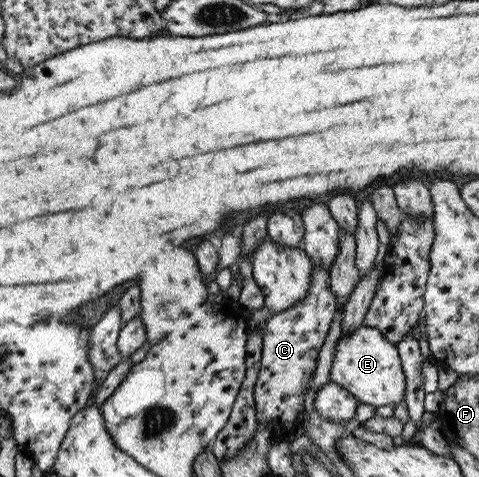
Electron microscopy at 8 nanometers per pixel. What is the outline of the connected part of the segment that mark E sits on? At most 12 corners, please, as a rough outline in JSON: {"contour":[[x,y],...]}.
{"contour":[[364,325],[338,339],[329,377],[377,408],[405,396],[397,347]]}

